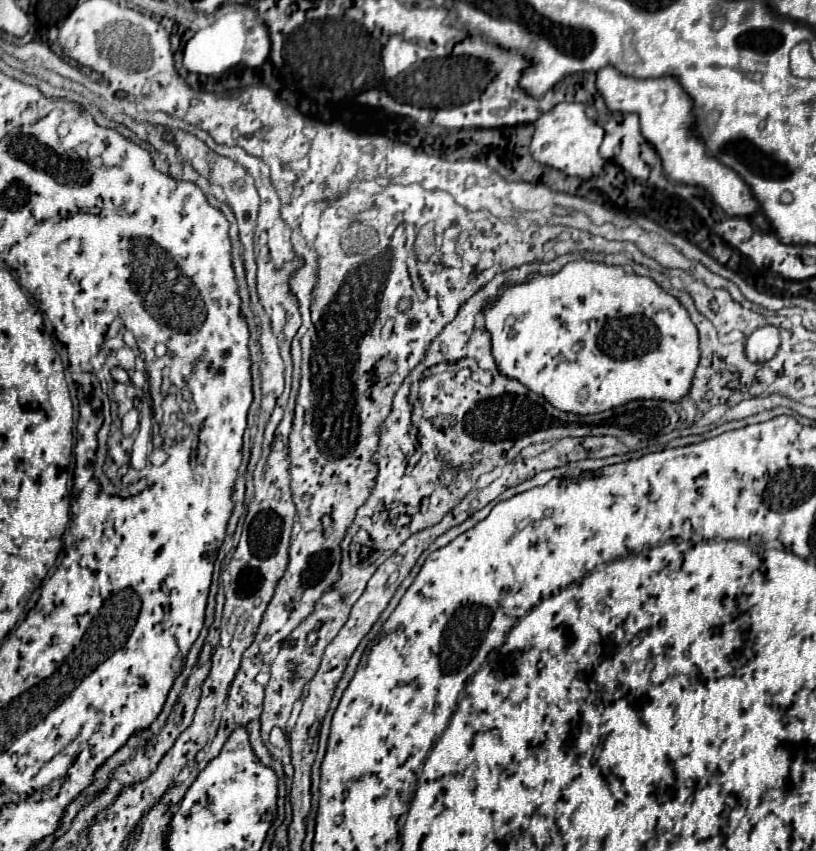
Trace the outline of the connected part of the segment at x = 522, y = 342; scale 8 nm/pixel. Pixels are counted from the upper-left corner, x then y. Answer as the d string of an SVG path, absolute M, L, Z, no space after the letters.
M585 259L565 265L555 275L531 275L527 283L503 289L499 299L495 301L495 305L485 309L483 315L485 315L485 329L491 333L491 339L493 339L493 357L497 361L499 371L507 377L513 377L513 379L521 381L527 389L531 389L537 395L545 397L559 411L567 411L567 413L575 413L575 415L601 413L601 411L621 407L621 405L625 405L629 401L637 401L637 399L679 401L681 397L685 397L689 393L691 381L693 381L693 375L695 375L695 369L697 369L699 357L701 357L697 327L689 319L689 313L685 311L685 307L673 295L663 291L649 277L627 275L621 267L609 267L609 265L591 263L591 261L585 261Z

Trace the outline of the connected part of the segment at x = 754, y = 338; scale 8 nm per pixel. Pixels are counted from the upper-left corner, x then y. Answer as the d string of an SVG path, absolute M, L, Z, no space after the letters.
M765 325L747 337L747 345L745 345L747 359L753 363L765 363L777 353L779 343L781 343L779 331L771 325Z

